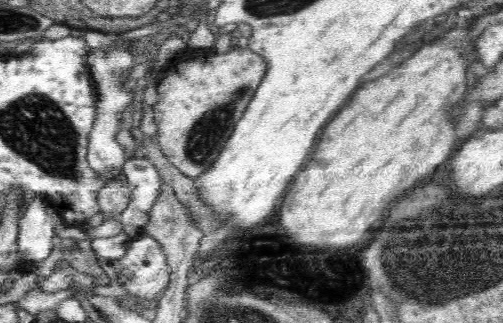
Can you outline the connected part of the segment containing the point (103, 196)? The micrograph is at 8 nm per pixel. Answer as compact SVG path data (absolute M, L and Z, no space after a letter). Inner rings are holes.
M124 173L116 175L98 191L99 211L105 219L118 220L126 209L131 197L130 184Z

